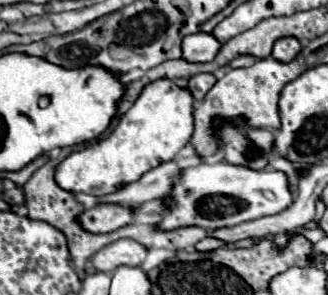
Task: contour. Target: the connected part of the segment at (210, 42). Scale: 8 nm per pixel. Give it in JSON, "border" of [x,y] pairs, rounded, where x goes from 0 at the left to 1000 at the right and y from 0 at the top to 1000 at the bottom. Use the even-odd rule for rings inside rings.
{"border":[[[591,112],[555,132],[555,200],[573,214],[646,207],[677,153],[640,112]]]}

